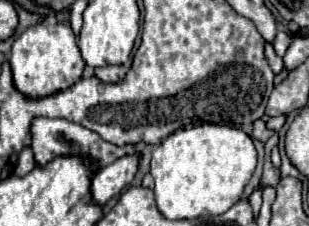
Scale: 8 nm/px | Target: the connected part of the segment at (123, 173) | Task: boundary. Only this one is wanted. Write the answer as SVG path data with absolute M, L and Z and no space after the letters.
M124 155L100 169L92 181L92 201L98 205L106 205L106 201L120 195L120 191L134 179L138 163L138 155Z

